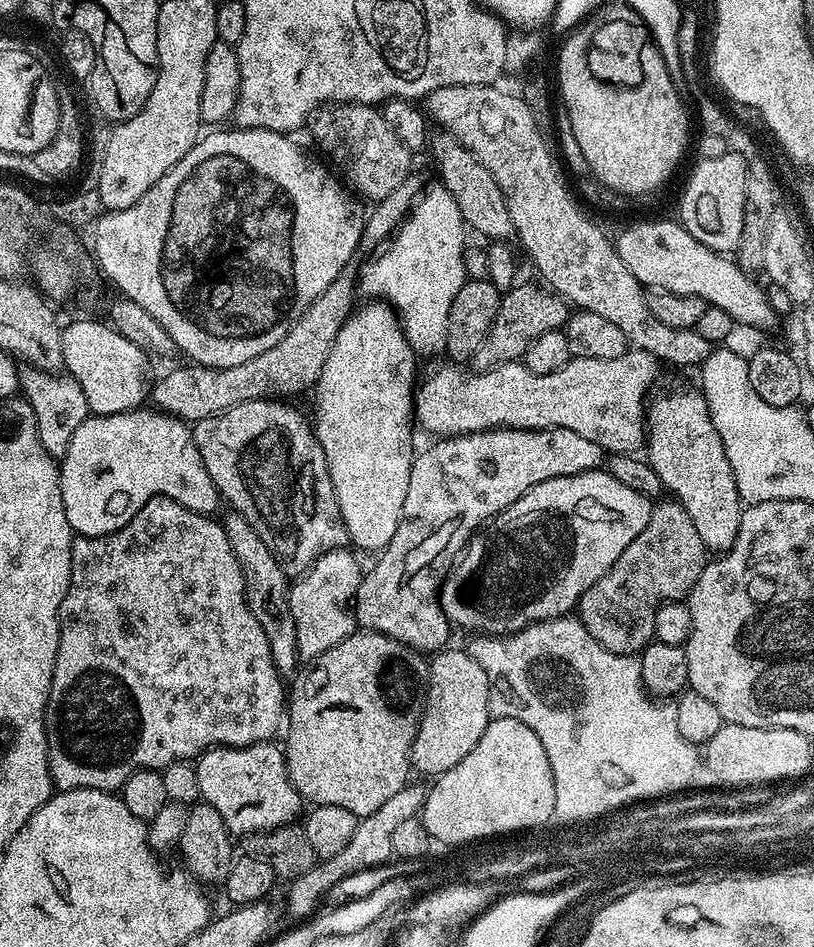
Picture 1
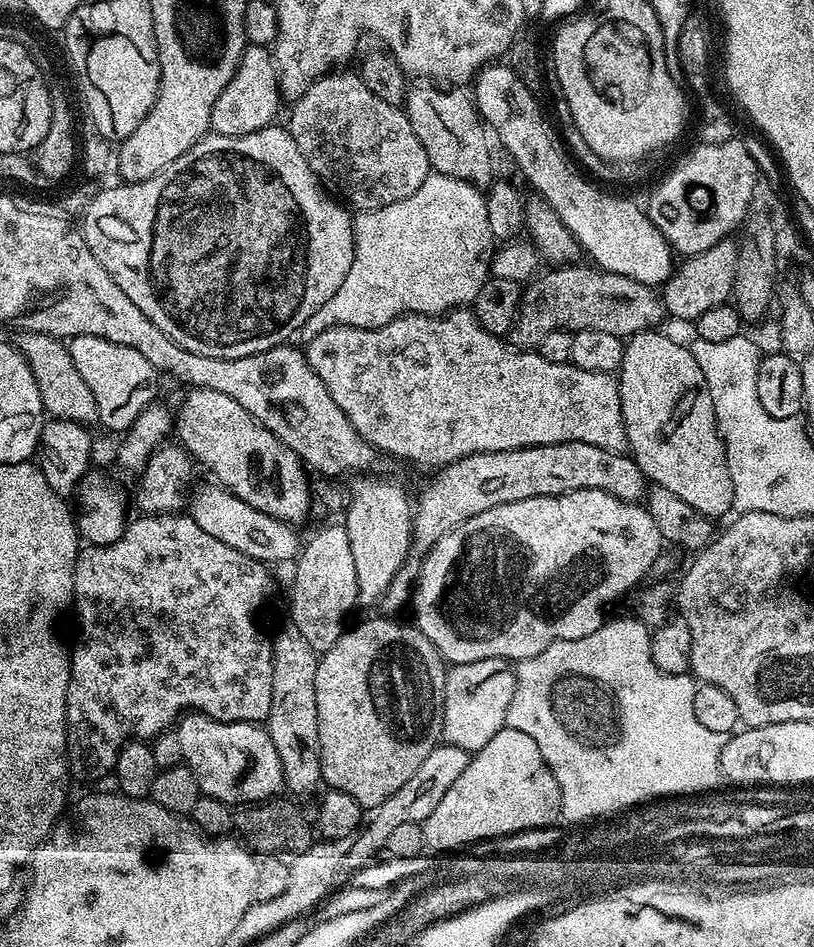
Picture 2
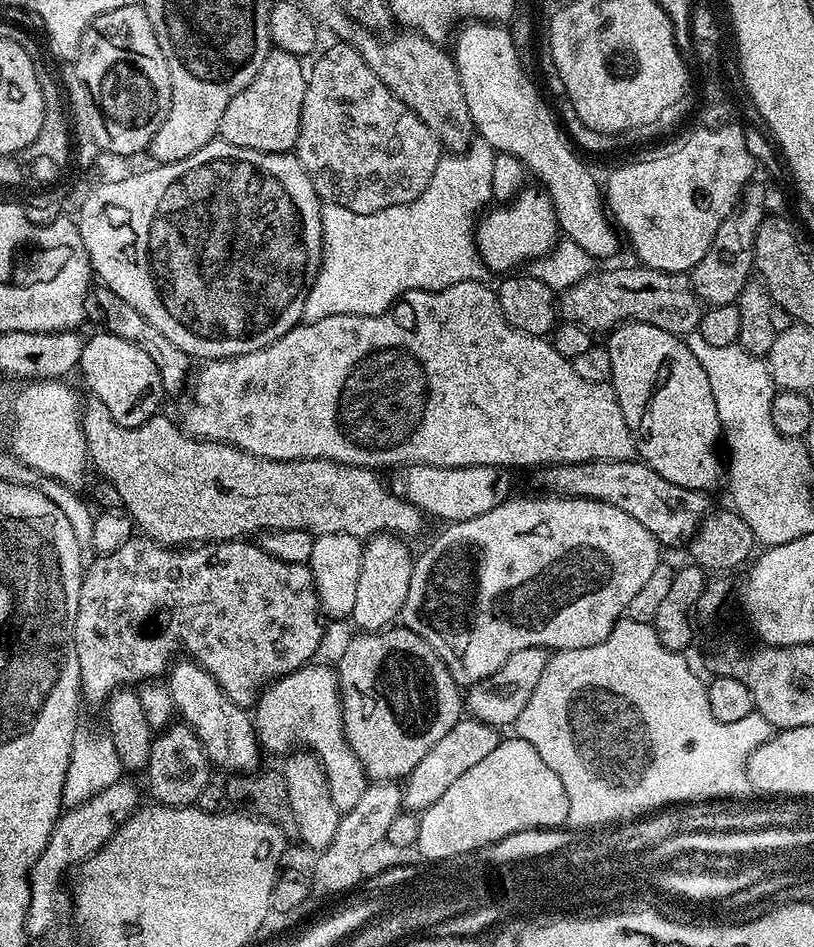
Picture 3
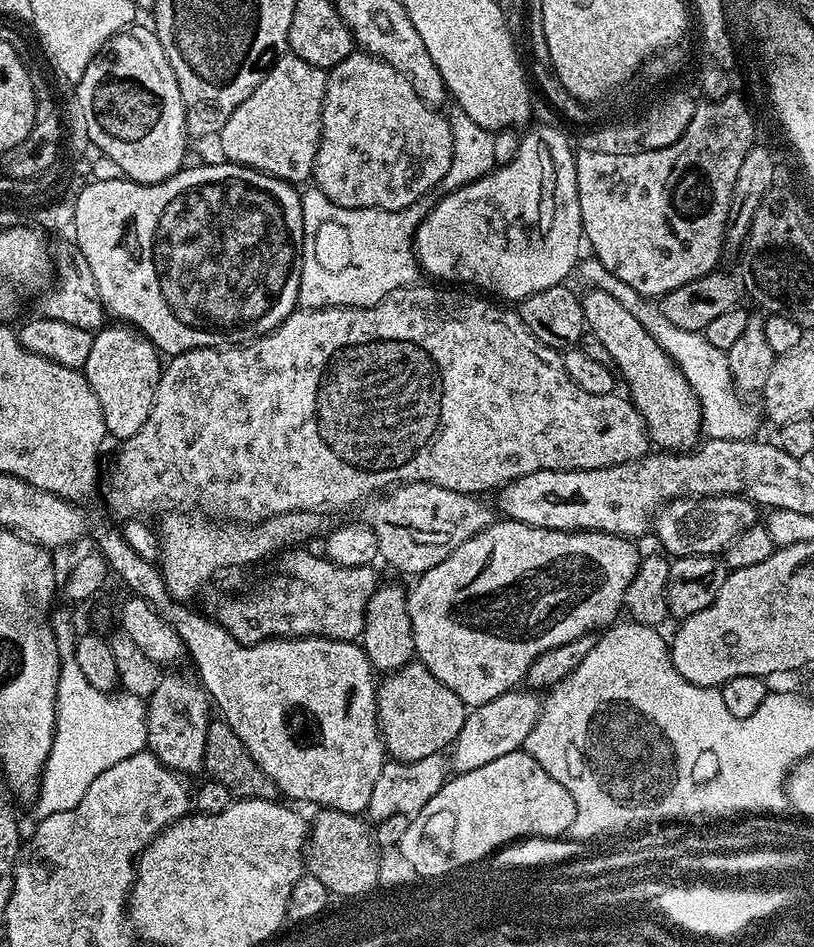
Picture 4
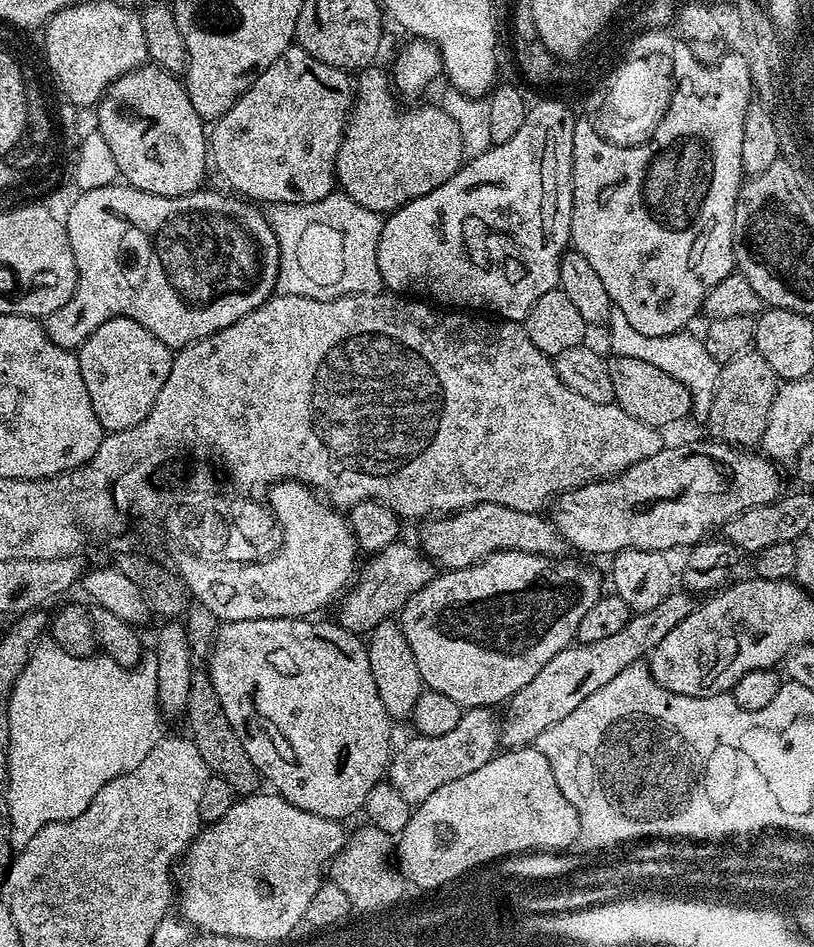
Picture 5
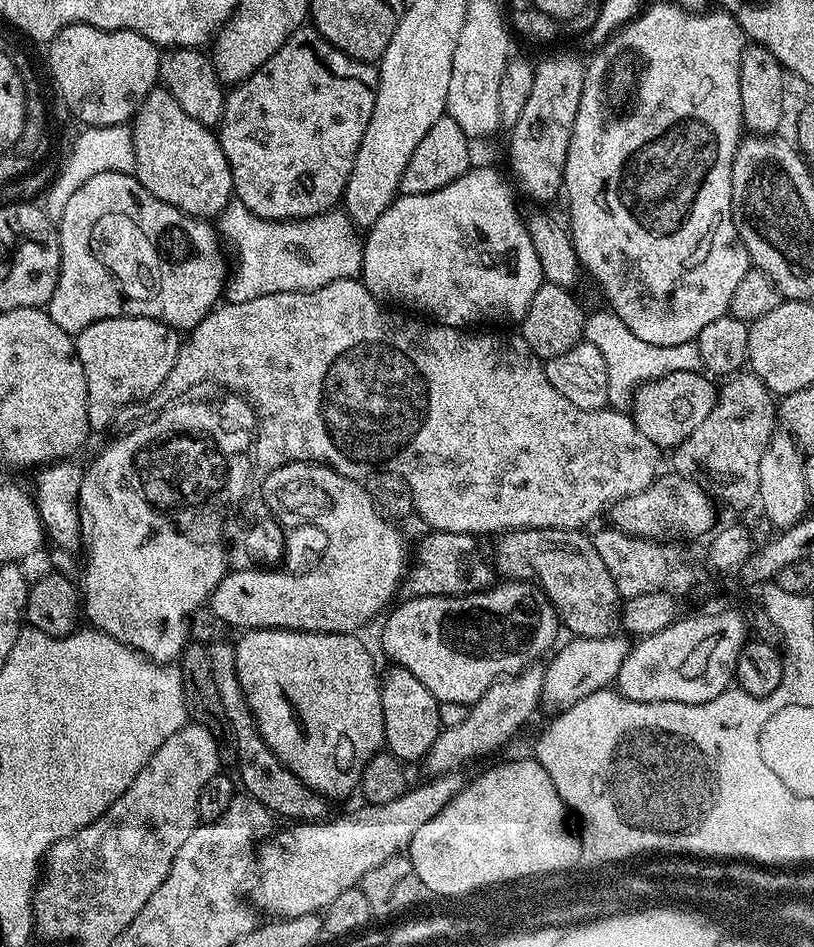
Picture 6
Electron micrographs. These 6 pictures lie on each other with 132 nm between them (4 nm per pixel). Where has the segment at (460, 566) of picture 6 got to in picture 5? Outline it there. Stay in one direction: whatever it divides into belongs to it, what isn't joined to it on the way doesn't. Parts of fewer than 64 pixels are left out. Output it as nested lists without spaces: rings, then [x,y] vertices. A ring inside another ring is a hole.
[[[398,538],[390,546],[386,546],[381,552],[369,555],[368,561],[363,561],[362,571],[359,573],[358,579],[339,597],[340,617],[338,623],[340,627],[345,628],[348,632],[357,634],[371,634],[383,620],[391,620],[406,606],[406,602],[410,598],[414,598],[414,594],[418,594],[418,590],[422,590],[422,586],[426,586],[432,580],[434,575],[434,565],[415,543],[403,544],[403,539]]]

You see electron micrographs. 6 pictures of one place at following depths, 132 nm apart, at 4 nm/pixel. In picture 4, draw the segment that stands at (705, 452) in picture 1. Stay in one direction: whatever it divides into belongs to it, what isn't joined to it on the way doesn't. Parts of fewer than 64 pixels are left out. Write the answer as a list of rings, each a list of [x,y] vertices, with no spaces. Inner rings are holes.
[[[592,288],[588,293],[583,293],[580,296],[580,305],[587,331],[594,338],[598,338],[598,342],[602,342],[602,346],[606,346],[609,361],[614,365],[619,379],[623,383],[624,380],[628,383],[627,399],[632,401],[632,405],[636,407],[641,418],[644,419],[644,427],[648,429],[649,441],[657,449],[665,452],[683,454],[695,449],[701,439],[702,429],[700,426],[700,403],[694,390],[690,390],[690,384],[686,382],[680,369],[662,350],[662,346],[658,346],[658,342],[654,342],[652,335],[641,326],[637,313],[633,310],[622,310],[620,302],[619,295],[611,296],[604,288]]]

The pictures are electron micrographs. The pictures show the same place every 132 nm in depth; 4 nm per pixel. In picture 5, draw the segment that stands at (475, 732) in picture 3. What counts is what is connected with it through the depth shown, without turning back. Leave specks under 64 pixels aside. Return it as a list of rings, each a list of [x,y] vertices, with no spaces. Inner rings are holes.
[[[673,590],[662,602],[662,606],[654,606],[654,610],[646,610],[633,615],[632,620],[618,634],[610,638],[602,638],[602,642],[590,642],[589,644],[573,643],[563,648],[518,694],[514,694],[507,701],[499,721],[500,742],[505,749],[527,748],[535,745],[538,734],[542,730],[550,730],[554,722],[562,722],[570,710],[578,707],[578,702],[590,698],[594,690],[602,690],[614,674],[622,674],[626,666],[637,664],[645,657],[656,651],[657,646],[664,642],[666,634],[670,630],[679,628],[683,620],[688,619],[691,612],[698,607],[698,600],[693,593],[687,590]]]

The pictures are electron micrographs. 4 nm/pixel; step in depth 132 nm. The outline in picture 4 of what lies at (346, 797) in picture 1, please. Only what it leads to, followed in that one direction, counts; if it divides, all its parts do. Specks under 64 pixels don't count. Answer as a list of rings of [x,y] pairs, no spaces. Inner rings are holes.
[[[422,663],[402,666],[377,683],[376,725],[380,727],[387,755],[393,760],[421,760],[443,753],[455,744],[465,715],[466,705],[462,698],[458,698],[450,686],[438,682]]]

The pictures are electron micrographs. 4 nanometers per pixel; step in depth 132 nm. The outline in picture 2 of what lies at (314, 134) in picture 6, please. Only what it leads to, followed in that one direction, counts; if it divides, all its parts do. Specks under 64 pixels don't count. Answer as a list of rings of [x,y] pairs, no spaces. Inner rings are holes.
[[[249,44],[245,48],[230,82],[218,94],[214,110],[210,110],[211,131],[217,136],[241,136],[254,130],[262,130],[273,123],[280,112],[282,97],[280,82],[276,79],[276,61],[263,44]]]

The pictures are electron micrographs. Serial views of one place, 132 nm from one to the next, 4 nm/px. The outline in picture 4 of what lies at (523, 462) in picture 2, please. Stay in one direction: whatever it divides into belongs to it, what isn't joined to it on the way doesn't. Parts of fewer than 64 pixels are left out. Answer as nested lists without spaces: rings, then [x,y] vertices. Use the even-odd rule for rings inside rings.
[[[686,496],[679,500],[669,500],[654,517],[654,536],[660,539],[660,544],[669,557],[678,556],[715,556],[723,553],[724,549],[736,541],[741,532],[747,528],[757,527],[757,505],[751,500],[744,500],[740,496]]]

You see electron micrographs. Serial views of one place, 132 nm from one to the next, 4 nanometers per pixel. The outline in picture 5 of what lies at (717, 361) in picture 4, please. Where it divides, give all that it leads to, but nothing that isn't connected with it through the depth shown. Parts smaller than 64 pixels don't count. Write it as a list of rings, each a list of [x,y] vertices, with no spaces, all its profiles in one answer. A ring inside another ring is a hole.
[[[609,311],[606,329],[612,335],[611,351],[618,356],[642,358],[642,362],[650,362],[650,366],[658,366],[658,370],[666,370],[686,388],[690,390],[693,413],[700,418],[707,417],[711,402],[715,396],[716,384],[719,382],[721,365],[717,364],[710,354],[706,354],[706,346],[699,335],[691,336],[691,331],[675,332],[669,336],[647,336],[638,334],[630,322],[626,322],[626,314]]]

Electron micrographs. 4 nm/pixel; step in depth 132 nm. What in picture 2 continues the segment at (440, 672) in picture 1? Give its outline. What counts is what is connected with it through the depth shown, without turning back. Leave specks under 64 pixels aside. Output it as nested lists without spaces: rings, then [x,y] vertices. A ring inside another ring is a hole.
[[[482,658],[476,662],[454,664],[446,672],[444,691],[444,730],[442,740],[475,754],[506,726],[506,710],[514,698],[516,670],[509,661]]]

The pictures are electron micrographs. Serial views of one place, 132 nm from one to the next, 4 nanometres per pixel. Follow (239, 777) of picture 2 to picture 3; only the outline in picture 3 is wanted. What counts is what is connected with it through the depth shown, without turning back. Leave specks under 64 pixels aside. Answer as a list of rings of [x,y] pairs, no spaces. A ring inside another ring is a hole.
[[[191,658],[177,659],[166,673],[166,683],[176,703],[179,719],[183,723],[189,724],[194,730],[194,734],[198,734],[198,738],[208,755],[208,761],[213,766],[217,769],[225,768],[225,773],[228,774],[247,774],[259,765],[256,763],[260,760],[262,745],[258,739],[253,717],[245,709],[238,707],[234,702],[230,702],[230,698],[226,698],[226,694],[218,686],[218,682],[201,664],[197,664]]]

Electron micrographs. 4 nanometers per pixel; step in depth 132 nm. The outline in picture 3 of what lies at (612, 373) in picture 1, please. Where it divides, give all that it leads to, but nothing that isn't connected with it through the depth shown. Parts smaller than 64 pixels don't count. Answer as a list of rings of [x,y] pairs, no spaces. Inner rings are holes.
[[[471,280],[454,286],[440,288],[436,292],[410,290],[404,292],[392,307],[377,316],[331,316],[322,322],[303,322],[285,336],[264,348],[241,356],[225,356],[223,360],[210,360],[190,384],[192,396],[183,397],[178,424],[189,436],[197,440],[216,440],[219,444],[231,444],[251,456],[263,456],[266,460],[334,460],[337,464],[349,464],[355,468],[392,468],[405,464],[429,464],[439,468],[469,468],[470,466],[494,466],[495,468],[539,469],[553,464],[585,464],[591,460],[631,460],[636,456],[636,443],[626,418],[622,418],[622,406],[618,406],[616,392],[611,383],[586,382],[574,374],[571,360],[562,358],[558,350],[545,337],[531,336],[512,328],[502,314],[502,306],[496,297],[496,288],[487,283]]]

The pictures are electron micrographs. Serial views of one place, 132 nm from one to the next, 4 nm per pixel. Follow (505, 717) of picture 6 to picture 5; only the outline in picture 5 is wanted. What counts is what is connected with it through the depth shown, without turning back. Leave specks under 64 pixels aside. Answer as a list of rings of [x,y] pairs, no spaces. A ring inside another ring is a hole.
[[[469,708],[461,715],[458,726],[454,726],[454,730],[449,730],[447,734],[413,735],[413,740],[395,749],[386,773],[387,783],[392,784],[408,804],[415,806],[430,798],[434,790],[446,786],[446,782],[474,774],[474,770],[493,760],[501,747],[498,716],[494,713],[492,708]]]

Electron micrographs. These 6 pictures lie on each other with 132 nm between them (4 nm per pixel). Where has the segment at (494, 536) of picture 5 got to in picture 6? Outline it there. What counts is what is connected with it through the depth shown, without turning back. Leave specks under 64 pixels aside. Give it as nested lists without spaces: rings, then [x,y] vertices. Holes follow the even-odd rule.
[[[513,528],[511,532],[506,532],[495,537],[496,540],[496,560],[494,556],[494,568],[497,573],[501,572],[501,577],[511,578],[513,580],[527,580],[541,588],[548,596],[548,601],[554,606],[556,615],[560,617],[560,623],[565,629],[572,631],[573,637],[585,636],[586,638],[603,638],[603,636],[611,636],[618,628],[618,609],[622,604],[620,592],[614,586],[614,578],[610,578],[610,570],[606,570],[606,566],[602,563],[602,558],[598,554],[598,550],[594,546],[592,536],[584,530],[574,528]]]

